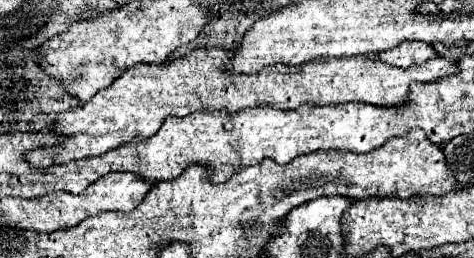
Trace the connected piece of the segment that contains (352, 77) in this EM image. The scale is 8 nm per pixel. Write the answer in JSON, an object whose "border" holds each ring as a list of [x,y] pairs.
{"border":[[[199,47],[187,53],[185,57],[179,57],[175,61],[169,61],[169,65],[137,65],[135,69],[127,69],[115,85],[99,91],[89,103],[79,105],[73,111],[65,111],[57,115],[57,133],[67,135],[69,139],[63,145],[53,145],[53,147],[39,147],[37,151],[27,153],[27,161],[35,167],[49,167],[55,163],[69,163],[77,159],[85,159],[91,155],[101,155],[109,151],[111,147],[119,147],[127,141],[131,141],[135,135],[139,137],[151,137],[159,131],[167,115],[183,117],[195,111],[227,111],[227,113],[237,113],[243,109],[253,109],[253,107],[273,107],[273,109],[297,109],[301,105],[333,105],[333,103],[349,103],[349,101],[361,101],[361,103],[371,103],[371,105],[383,105],[383,107],[399,107],[407,105],[409,97],[409,85],[413,81],[437,81],[439,77],[447,77],[451,73],[457,73],[457,65],[443,59],[443,57],[433,57],[421,65],[411,65],[409,69],[399,69],[399,67],[389,67],[383,65],[377,57],[377,53],[367,53],[367,55],[353,55],[353,57],[339,57],[339,59],[315,59],[303,65],[287,67],[287,65],[271,65],[263,69],[261,73],[255,75],[245,75],[245,73],[233,73],[231,69],[225,67],[227,61],[231,61],[233,53],[227,49],[219,47]]]}

